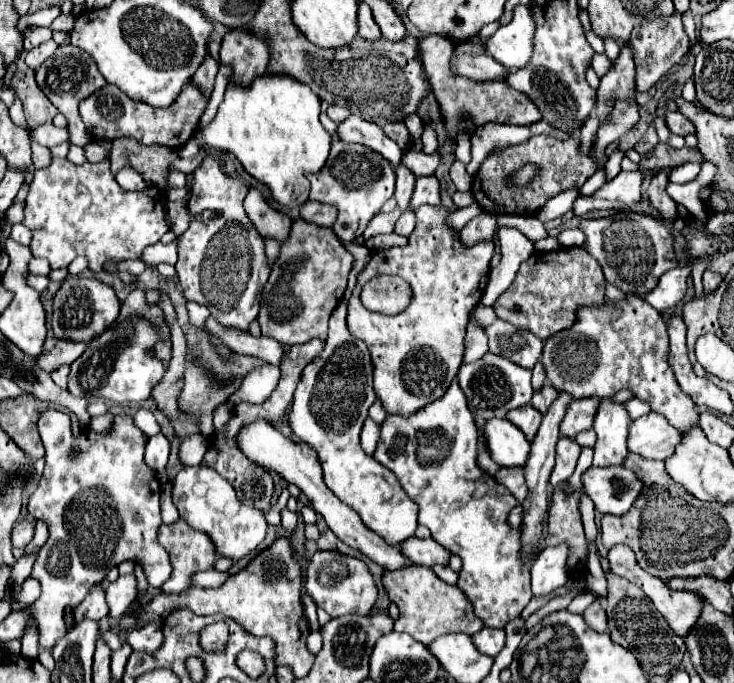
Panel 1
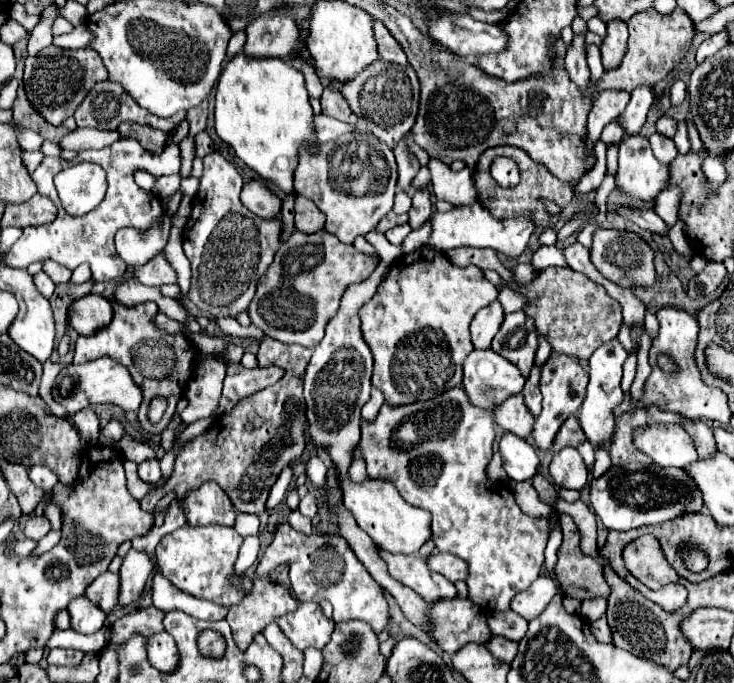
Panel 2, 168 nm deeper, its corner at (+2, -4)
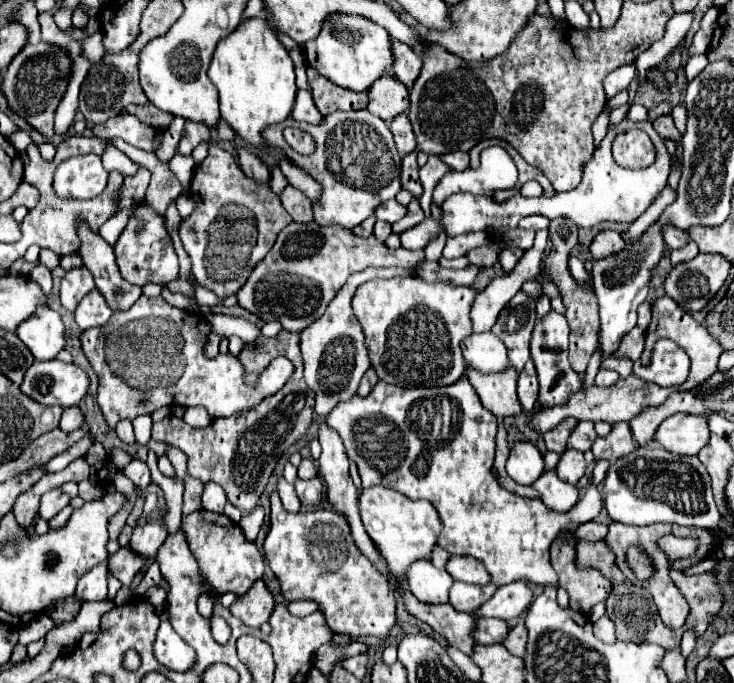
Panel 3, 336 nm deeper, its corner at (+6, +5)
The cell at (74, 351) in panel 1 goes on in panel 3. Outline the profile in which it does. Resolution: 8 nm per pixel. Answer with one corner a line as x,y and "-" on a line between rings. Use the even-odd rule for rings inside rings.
141,295
139,301
129,311
113,313
105,327
87,329
81,335
81,347
83,347
89,363
93,365
93,369
99,377
97,401
99,401
99,407
103,411
103,417
107,417
107,425
115,427
117,421
121,421
121,419
133,421
135,417
145,415
145,413
153,413
165,405
205,407
213,419
219,419
225,415
235,415
239,411
247,411
247,409
255,407
255,403
259,403
263,397
277,393
287,383
287,379
293,375
293,363
289,359
277,357
261,373
255,389
245,387
245,383
243,383
245,369
235,355
231,355
231,353
229,355
217,355
213,359
209,359
205,355
203,349
205,349
209,333
211,333
211,325
207,323
207,317
203,317
201,313
175,309
175,307
167,305
161,297
147,299
145,295
-
107,333
111,339
109,365
105,361
105,337
107,337

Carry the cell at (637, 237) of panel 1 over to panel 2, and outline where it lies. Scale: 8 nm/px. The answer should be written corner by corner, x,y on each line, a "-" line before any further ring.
595,230
591,246
591,262
613,284
623,288
651,288
655,284
655,254
653,248
635,232
627,230

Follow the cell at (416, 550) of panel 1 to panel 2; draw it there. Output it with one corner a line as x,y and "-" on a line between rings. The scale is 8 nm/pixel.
435,552
431,554
429,558
425,558
427,566
439,574
443,574
447,580
451,582
457,582
457,580
465,580
467,576
467,564
463,560
459,560
457,556
451,556
451,554
441,554
441,552

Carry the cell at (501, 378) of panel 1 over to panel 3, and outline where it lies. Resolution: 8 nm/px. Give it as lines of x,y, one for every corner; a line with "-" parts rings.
491,331
471,333
463,339
461,351
465,361
481,373
495,373
507,367
507,349

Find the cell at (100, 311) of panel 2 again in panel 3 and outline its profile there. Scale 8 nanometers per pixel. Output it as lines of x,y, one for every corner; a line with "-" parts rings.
97,289
89,291
75,307
75,321
81,327
81,331
105,325
111,315
113,311
107,307
103,295

